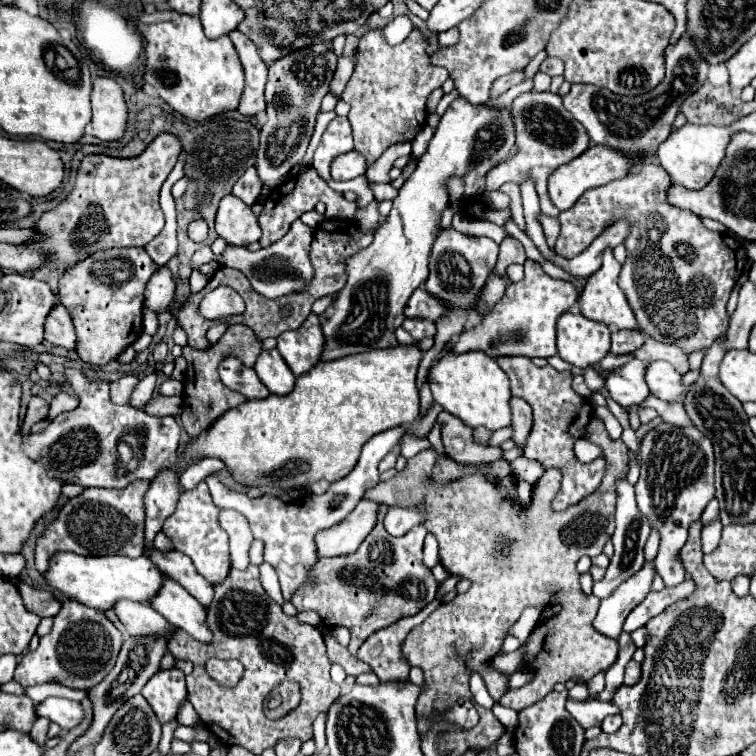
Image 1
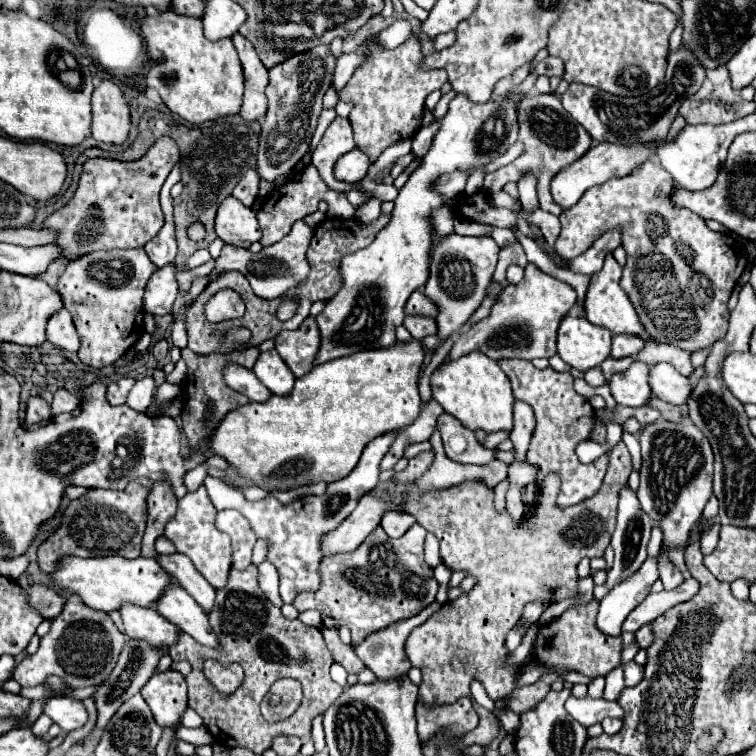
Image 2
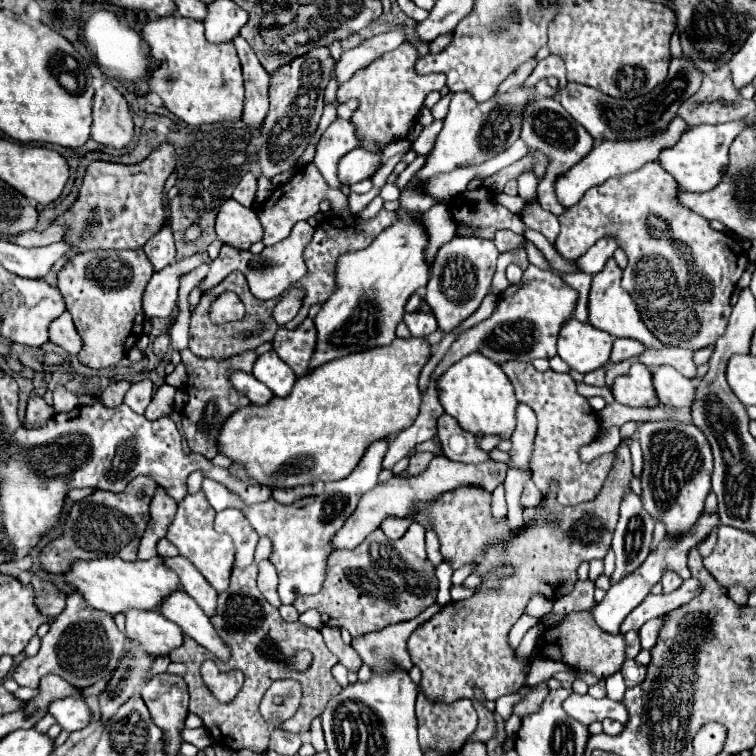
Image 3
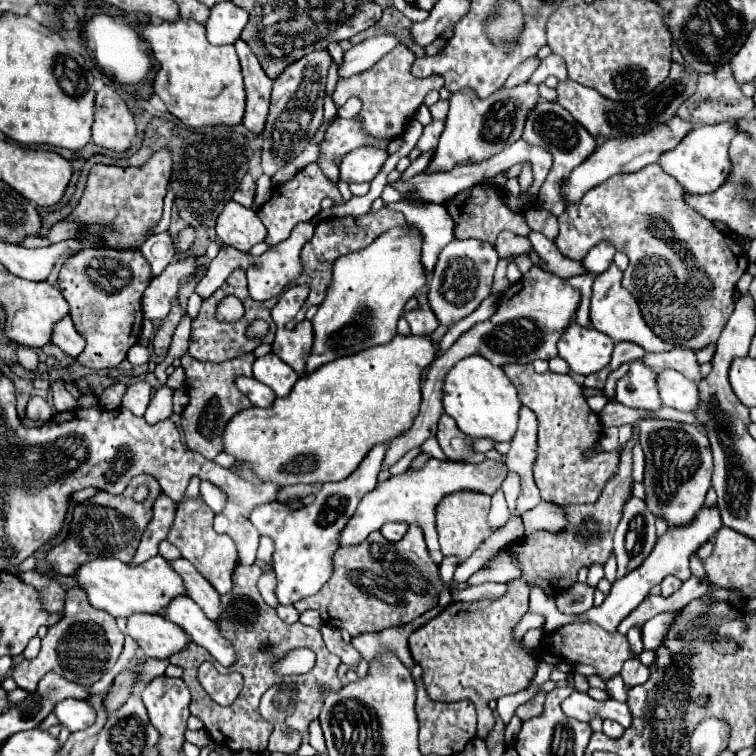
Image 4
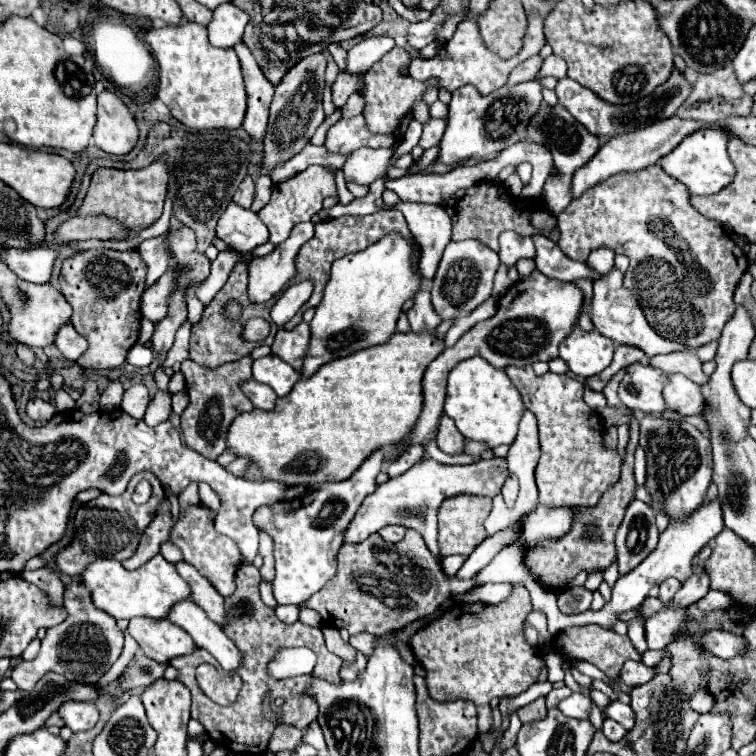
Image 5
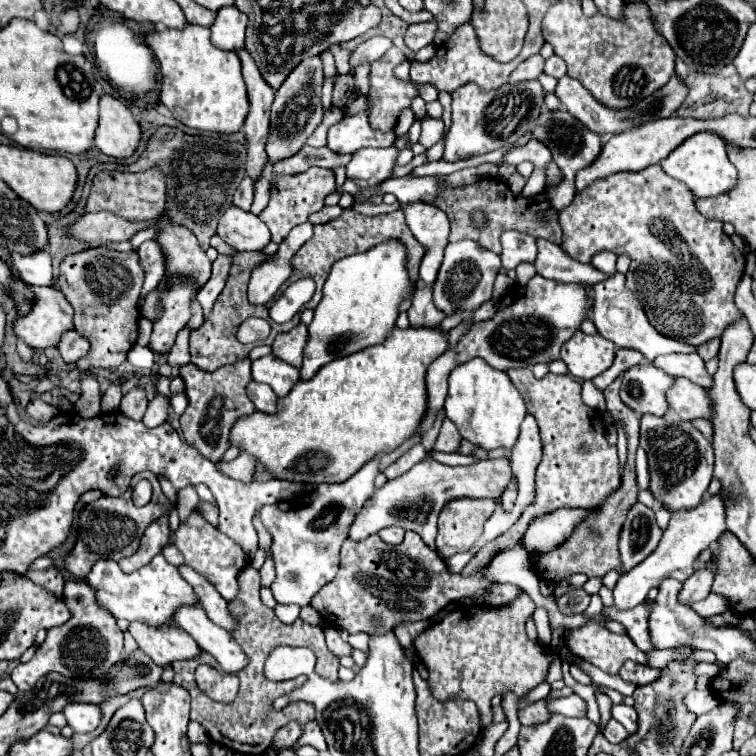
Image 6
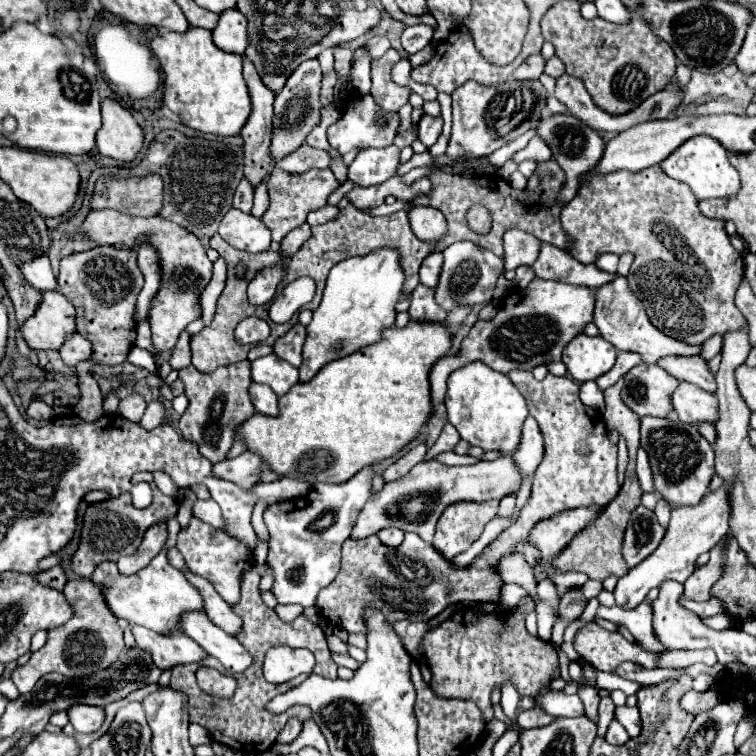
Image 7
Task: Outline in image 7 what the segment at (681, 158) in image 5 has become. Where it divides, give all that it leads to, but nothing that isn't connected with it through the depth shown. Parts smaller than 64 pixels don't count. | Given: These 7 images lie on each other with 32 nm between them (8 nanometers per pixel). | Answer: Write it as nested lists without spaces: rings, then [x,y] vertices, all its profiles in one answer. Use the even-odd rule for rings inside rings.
[[[694,136],[692,140],[686,140],[660,166],[670,178],[676,178],[676,180],[688,184],[698,200],[704,200],[704,198],[730,198],[740,188],[738,172],[736,172],[736,168],[732,168],[726,148],[718,140],[712,140],[710,136]]]

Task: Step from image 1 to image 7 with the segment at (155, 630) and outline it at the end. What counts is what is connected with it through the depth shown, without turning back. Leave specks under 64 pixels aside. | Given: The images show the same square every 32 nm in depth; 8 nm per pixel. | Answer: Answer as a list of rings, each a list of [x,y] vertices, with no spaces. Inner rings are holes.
[[[134,624],[132,634],[136,638],[138,648],[148,652],[154,664],[162,670],[174,668],[176,664],[200,662],[206,656],[206,652],[184,632],[172,632],[172,636],[160,636],[158,632]]]

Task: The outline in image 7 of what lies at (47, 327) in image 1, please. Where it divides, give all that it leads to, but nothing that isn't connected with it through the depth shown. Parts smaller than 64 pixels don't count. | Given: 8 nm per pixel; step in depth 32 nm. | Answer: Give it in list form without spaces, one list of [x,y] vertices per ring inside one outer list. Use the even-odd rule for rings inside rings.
[[[74,332],[64,342],[64,348],[60,348],[60,356],[62,356],[64,364],[76,366],[80,360],[90,358],[90,342],[86,338],[82,338],[78,332]]]

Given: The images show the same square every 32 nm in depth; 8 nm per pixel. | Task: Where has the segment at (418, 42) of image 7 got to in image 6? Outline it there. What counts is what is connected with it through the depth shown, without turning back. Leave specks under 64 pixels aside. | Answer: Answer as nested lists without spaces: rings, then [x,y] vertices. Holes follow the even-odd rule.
[[[432,18],[430,22],[424,22],[424,24],[410,24],[408,32],[404,36],[404,42],[406,42],[408,48],[418,52],[420,48],[428,46],[434,40],[436,30],[438,30],[438,20],[436,18]]]

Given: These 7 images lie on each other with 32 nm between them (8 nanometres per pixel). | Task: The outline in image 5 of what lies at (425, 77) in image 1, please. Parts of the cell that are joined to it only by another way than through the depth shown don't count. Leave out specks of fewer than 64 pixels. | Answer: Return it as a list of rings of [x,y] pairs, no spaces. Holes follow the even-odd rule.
[[[392,48],[366,74],[362,74],[362,76],[340,74],[332,88],[332,102],[336,104],[336,108],[342,108],[346,104],[348,96],[358,92],[358,94],[362,94],[362,98],[366,102],[362,116],[366,118],[368,130],[376,132],[376,134],[396,134],[402,124],[402,118],[414,110],[414,104],[422,100],[424,92],[428,88],[440,88],[440,80],[420,82],[420,80],[414,80],[410,74],[402,74],[402,70],[410,66],[410,62],[412,62],[412,56],[404,48]]]

